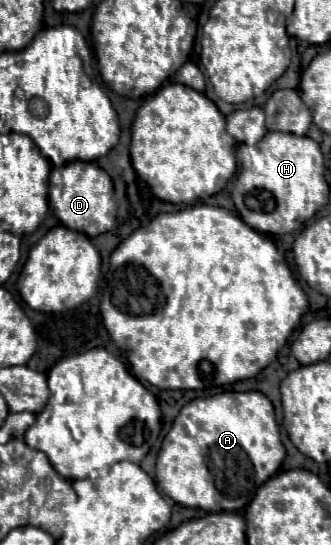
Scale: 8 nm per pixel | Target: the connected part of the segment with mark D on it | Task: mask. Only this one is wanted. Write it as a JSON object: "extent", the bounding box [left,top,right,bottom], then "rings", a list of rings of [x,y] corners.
{"extent":[49,161,117,237],"rings":[[[71,161],[69,165],[54,167],[49,179],[49,207],[65,227],[89,237],[97,237],[115,227],[117,203],[113,197],[113,183],[101,167],[95,167],[95,163]]]}

